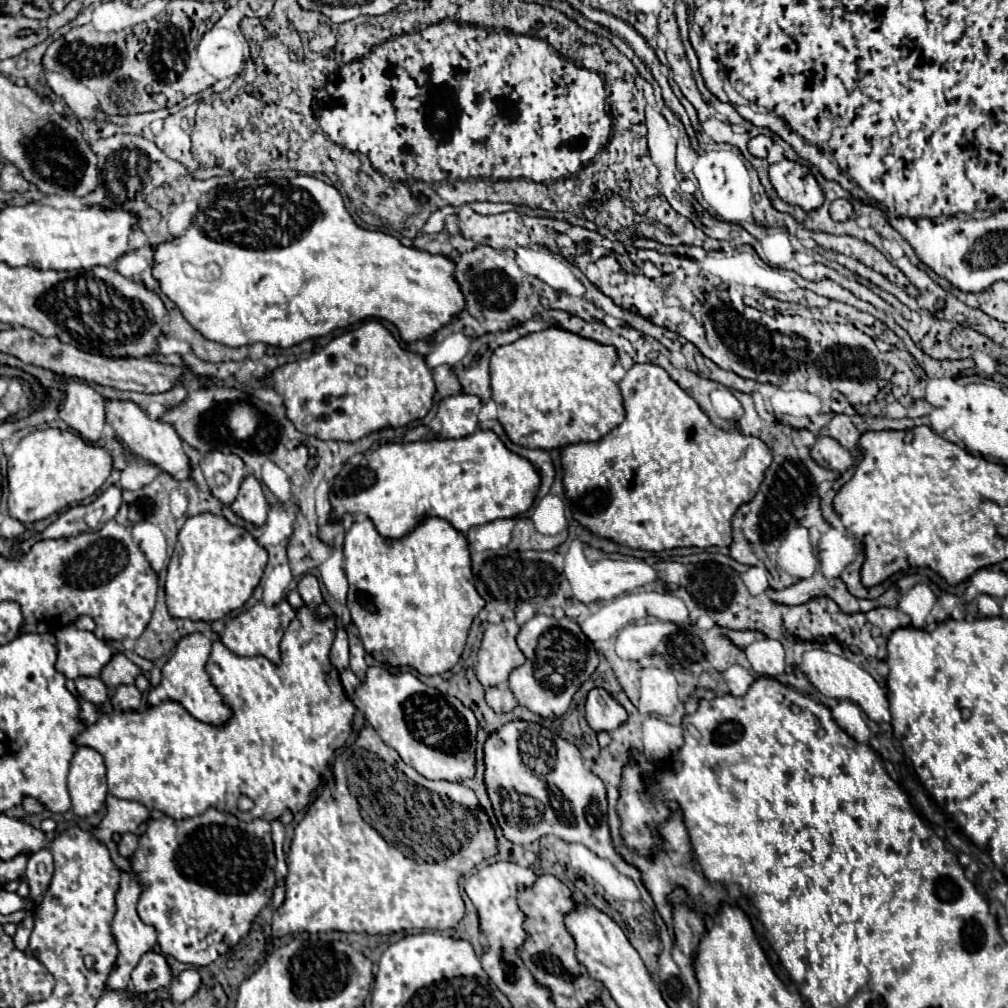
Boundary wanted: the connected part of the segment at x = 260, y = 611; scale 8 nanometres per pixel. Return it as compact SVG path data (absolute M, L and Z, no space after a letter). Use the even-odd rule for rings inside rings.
M281 600L275 606L265 606L263 602L257 602L251 610L241 612L225 624L221 642L239 656L265 656L271 662L279 664L279 640L283 636L283 628L287 628L293 618L295 610L287 604L287 600Z

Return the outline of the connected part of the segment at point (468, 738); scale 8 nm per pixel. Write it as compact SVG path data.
M369 666L365 678L359 682L355 692L351 694L351 702L357 710L363 712L373 730L381 736L381 740L395 748L397 754L413 766L419 774L431 780L451 780L451 782L467 782L475 774L475 744L477 744L477 720L469 708L465 708L457 698L441 694L437 688L423 684L411 672L391 674L383 666Z

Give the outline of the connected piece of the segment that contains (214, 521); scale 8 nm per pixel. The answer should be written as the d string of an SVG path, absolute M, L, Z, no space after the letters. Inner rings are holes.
M211 512L197 514L185 520L183 528L179 530L177 544L167 568L167 608L169 614L175 618L189 618L189 620L219 620L235 608L241 608L251 596L255 586L259 584L263 570L267 564L267 550L257 544L257 540L241 526L231 524L225 516L217 516Z

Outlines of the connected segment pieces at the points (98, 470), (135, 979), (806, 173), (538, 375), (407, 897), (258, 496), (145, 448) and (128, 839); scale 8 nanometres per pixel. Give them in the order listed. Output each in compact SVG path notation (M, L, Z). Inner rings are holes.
M45 428L27 434L9 456L9 514L25 524L43 520L95 494L113 468L113 456L103 446L85 442L71 430Z
M145 952L131 972L131 982L137 992L157 992L171 982L171 968L157 952Z
M783 158L769 168L769 180L781 200L797 204L807 212L819 208L825 202L819 182L803 164Z
M551 326L541 332L531 332L507 346L499 346L491 356L491 388L503 424L511 442L527 448L553 450L577 442L597 442L611 428L625 420L625 406L619 384L607 372L619 362L617 348L573 334L565 328Z
M334 762L332 766L333 780L327 789L309 805L305 818L299 822L291 850L287 854L289 874L285 878L285 900L273 914L273 934L287 936L293 932L369 932L369 934L387 934L397 930L447 930L455 928L463 918L465 906L461 894L457 890L457 882L463 872L475 868L479 860L485 860L497 852L497 840L493 828L477 830L469 842L451 858L441 862L415 862L413 868L405 868L407 856L399 852L393 844L385 842L385 838L365 824L361 818L357 799L351 794L346 770L343 763Z
M253 474L245 476L245 480L239 488L239 494L237 494L235 502L231 504L231 508L243 520L253 522L255 526L265 524L265 520L267 520L267 500L263 496L261 482Z
M105 400L105 416L107 424L115 430L115 436L131 448L137 456L151 460L157 464L167 474L175 474L183 468L189 466L189 458L183 450L183 440L177 436L175 428L171 424L165 424L163 420L151 420L145 410L141 410L135 402L131 400Z
M123 834L121 842L119 842L119 854L123 858L131 860L133 854L135 854L135 850L137 850L137 836L135 834Z

